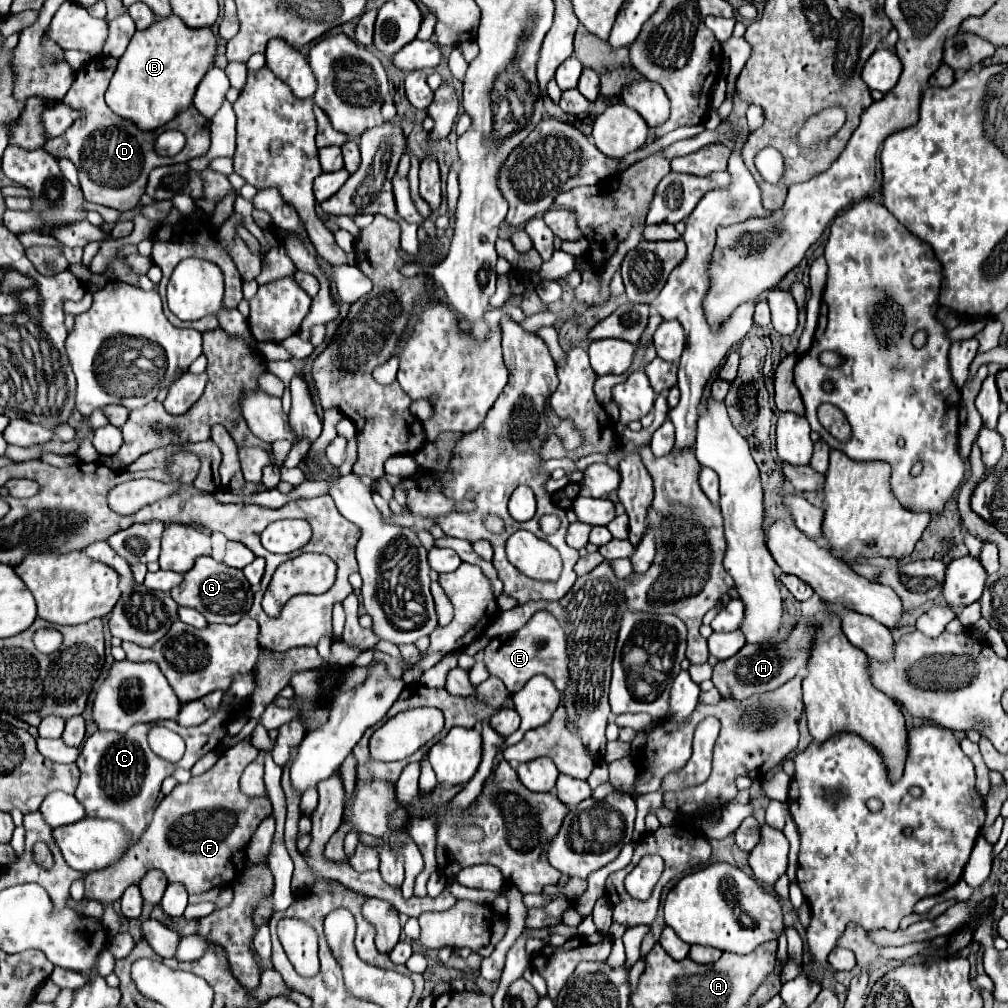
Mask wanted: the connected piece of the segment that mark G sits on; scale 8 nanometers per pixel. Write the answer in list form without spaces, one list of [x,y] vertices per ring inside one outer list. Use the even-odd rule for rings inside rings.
[[[210,556],[198,558],[194,568],[186,572],[184,582],[176,586],[170,594],[180,606],[188,606],[204,614],[208,622],[224,622],[224,624],[236,624],[250,610],[250,604],[252,604],[252,590],[242,570],[216,562]]]

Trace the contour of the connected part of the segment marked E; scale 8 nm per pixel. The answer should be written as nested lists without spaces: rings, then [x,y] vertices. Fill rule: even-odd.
[[[536,612],[522,630],[508,636],[492,638],[484,650],[484,664],[490,676],[498,676],[510,692],[522,690],[522,686],[534,676],[548,676],[554,686],[562,692],[568,684],[568,654],[566,654],[566,632],[550,612]]]

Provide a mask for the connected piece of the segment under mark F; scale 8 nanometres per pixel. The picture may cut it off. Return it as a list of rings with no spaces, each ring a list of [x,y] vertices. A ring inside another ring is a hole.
[[[240,740],[236,746],[228,748],[220,760],[202,776],[192,776],[186,784],[178,784],[154,810],[154,818],[146,832],[140,836],[140,840],[126,850],[126,854],[114,862],[114,866],[108,866],[106,870],[94,870],[90,874],[84,874],[86,880],[86,898],[96,898],[98,902],[116,902],[124,894],[124,890],[132,884],[138,884],[142,876],[156,868],[162,870],[168,878],[168,882],[180,882],[186,886],[188,894],[200,894],[206,890],[212,890],[214,886],[228,884],[236,880],[236,876],[242,874],[246,864],[246,846],[258,828],[258,824],[272,812],[272,804],[268,798],[248,798],[240,792],[240,776],[244,768],[258,756],[258,750],[246,742]]]

